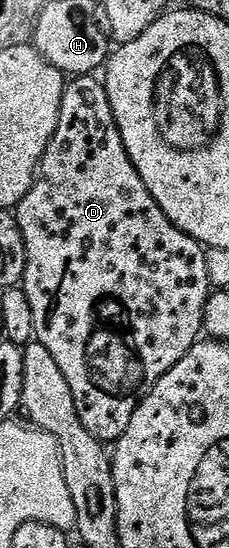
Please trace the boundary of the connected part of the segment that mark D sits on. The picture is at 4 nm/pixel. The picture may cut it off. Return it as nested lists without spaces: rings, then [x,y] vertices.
[[[78,75],[67,84],[64,99],[60,103],[60,119],[56,123],[56,135],[48,143],[38,165],[38,176],[34,178],[34,186],[24,195],[18,204],[16,216],[20,223],[20,231],[24,235],[26,248],[26,270],[20,288],[28,295],[28,303],[32,303],[32,319],[34,320],[34,336],[56,359],[60,371],[64,371],[64,379],[68,379],[68,388],[72,390],[72,399],[76,399],[76,411],[80,415],[80,423],[92,431],[97,441],[117,443],[128,431],[128,423],[132,423],[132,415],[142,402],[148,390],[188,351],[197,345],[204,333],[206,304],[212,296],[208,266],[205,262],[207,250],[196,239],[192,239],[184,231],[180,231],[164,215],[164,211],[152,199],[148,187],[140,179],[128,151],[124,147],[124,139],[118,130],[116,119],[112,115],[112,103],[108,99],[105,84],[94,75]]]

